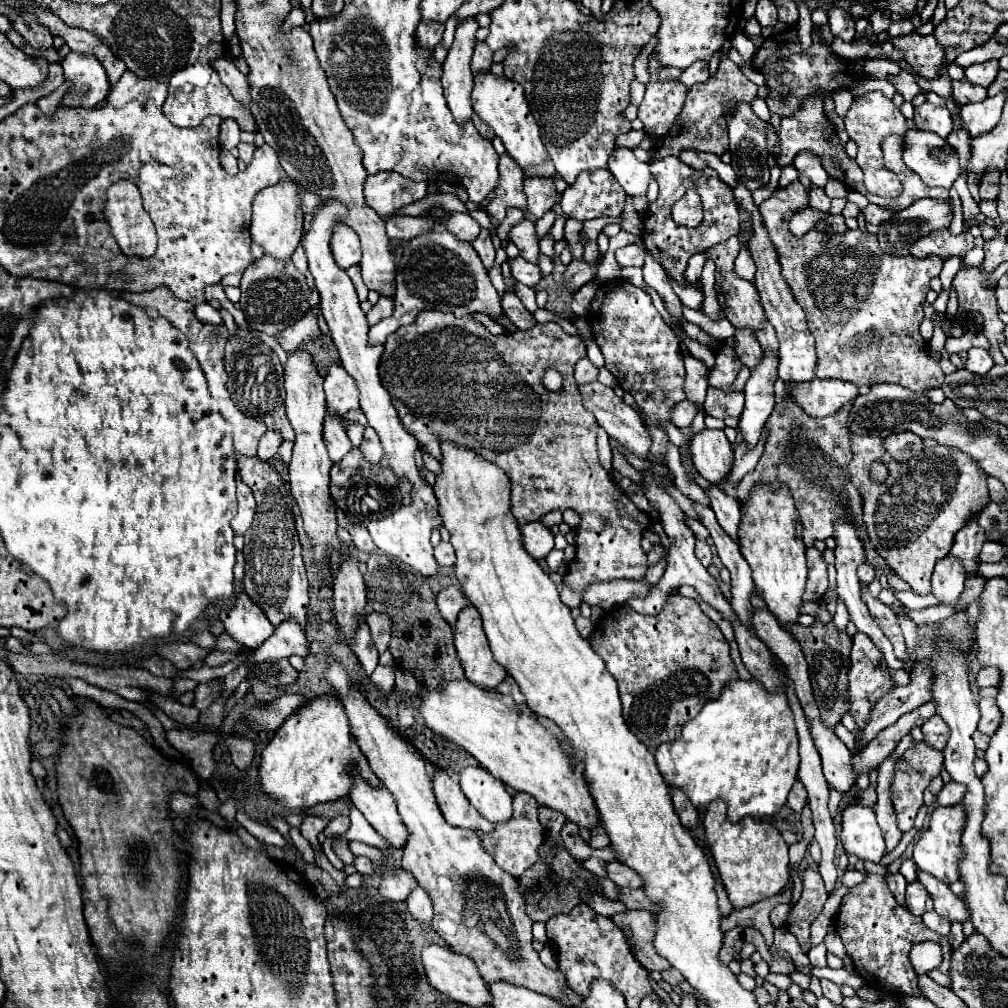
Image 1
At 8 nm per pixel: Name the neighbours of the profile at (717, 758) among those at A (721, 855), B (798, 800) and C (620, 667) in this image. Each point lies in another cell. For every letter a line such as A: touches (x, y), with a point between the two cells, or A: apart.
A: touches (727, 812)
B: touches (790, 791)
C: touches (694, 716)

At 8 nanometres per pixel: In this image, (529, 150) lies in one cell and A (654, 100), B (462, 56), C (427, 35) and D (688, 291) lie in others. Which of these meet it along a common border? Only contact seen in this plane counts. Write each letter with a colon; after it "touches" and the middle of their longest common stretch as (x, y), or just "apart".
A: apart
B: touches (470, 94)
C: apart
D: apart

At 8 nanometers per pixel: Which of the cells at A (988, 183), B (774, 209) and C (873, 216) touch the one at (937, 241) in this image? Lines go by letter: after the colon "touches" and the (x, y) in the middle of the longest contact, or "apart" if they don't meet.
A: apart
B: touches (927, 256)
C: apart

